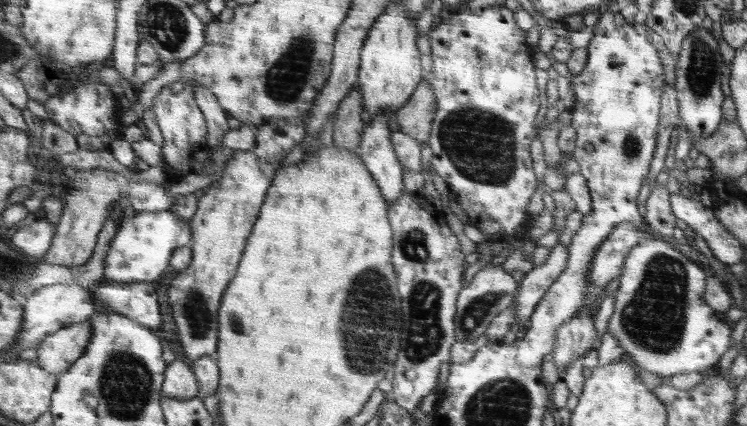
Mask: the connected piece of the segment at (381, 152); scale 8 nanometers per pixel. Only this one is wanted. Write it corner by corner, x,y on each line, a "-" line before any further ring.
376,115
361,132
358,154
366,168
373,173
382,196
390,203
401,198
404,188
402,167
394,152
392,134
388,127
390,115

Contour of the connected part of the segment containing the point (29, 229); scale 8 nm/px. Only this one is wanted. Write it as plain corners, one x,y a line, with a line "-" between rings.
37,220
36,222
21,227
13,237
13,243
32,258
46,258
57,236
58,225
52,225
50,220

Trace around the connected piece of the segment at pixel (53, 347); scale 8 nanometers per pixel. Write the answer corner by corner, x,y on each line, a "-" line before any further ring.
91,319
74,323
46,339
37,349
42,368
62,376
85,356
92,343
94,331

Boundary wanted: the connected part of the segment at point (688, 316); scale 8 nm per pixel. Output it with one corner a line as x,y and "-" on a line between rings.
652,236
643,238
626,255
625,268
619,276
619,287
615,292
614,312
610,315
607,330
619,340
625,358
637,364
644,372
656,372
660,377
670,378
688,372
702,372
719,365
722,355
730,346
730,327
714,316
714,309
705,300
708,286
704,270
690,262
684,254
668,246
664,240

